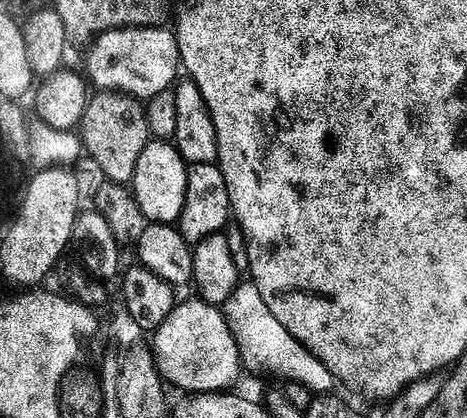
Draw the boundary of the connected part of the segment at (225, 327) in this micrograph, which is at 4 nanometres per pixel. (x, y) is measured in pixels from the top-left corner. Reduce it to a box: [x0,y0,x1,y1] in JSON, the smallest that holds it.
[153,298,244,393]

